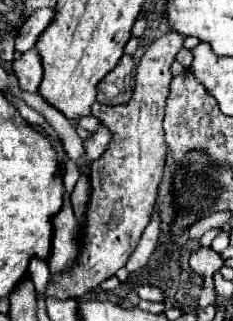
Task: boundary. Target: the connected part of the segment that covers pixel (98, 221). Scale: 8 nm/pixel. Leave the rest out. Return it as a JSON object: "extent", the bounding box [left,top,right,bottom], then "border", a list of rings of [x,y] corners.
{"extent":[44,32,182,300],"border":[[[168,32],[150,44],[136,66],[136,84],[130,102],[120,106],[106,106],[100,102],[92,104],[92,116],[96,116],[100,124],[110,130],[112,138],[106,152],[92,162],[90,198],[86,204],[84,222],[78,232],[78,260],[70,270],[56,274],[48,282],[44,292],[46,298],[76,300],[84,296],[88,290],[94,290],[100,282],[114,276],[138,246],[138,240],[152,218],[154,202],[158,198],[158,184],[162,182],[162,172],[168,156],[162,120],[172,80],[170,64],[182,48],[182,42],[182,34]]]}

